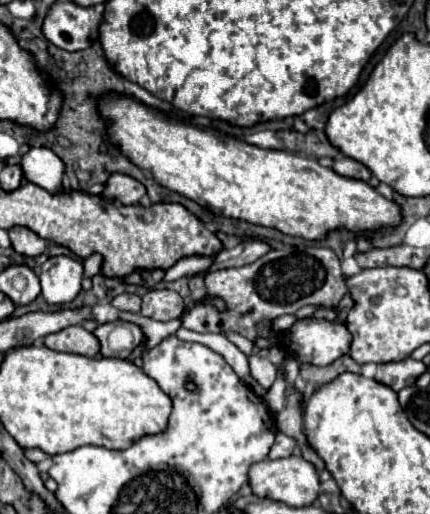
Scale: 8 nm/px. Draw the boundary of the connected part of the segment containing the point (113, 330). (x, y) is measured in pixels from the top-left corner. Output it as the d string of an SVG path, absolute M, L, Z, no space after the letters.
M122 320L106 322L98 326L94 334L102 344L102 350L100 350L102 356L108 356L108 358L128 358L132 348L138 346L140 340L144 338L142 330L136 324L122 322Z

